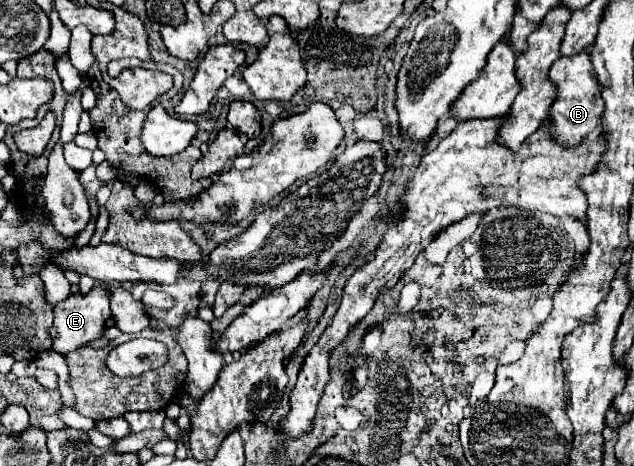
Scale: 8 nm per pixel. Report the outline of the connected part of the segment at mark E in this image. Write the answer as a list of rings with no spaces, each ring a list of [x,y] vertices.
[[[96,283],[86,295],[82,293],[72,293],[66,301],[60,301],[60,305],[54,307],[54,323],[50,327],[50,337],[52,337],[52,349],[66,355],[88,341],[96,339],[104,331],[104,323],[110,317],[110,289],[106,285]]]

